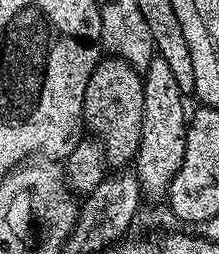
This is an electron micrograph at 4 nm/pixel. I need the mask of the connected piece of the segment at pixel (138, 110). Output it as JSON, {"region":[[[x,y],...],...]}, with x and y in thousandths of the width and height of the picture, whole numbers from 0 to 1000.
{"region":[[[521,220],[466,224],[434,283],[397,315],[379,378],[379,457],[402,524],[479,587],[502,657],[571,661],[626,618],[653,504],[653,307],[580,236]]]}

